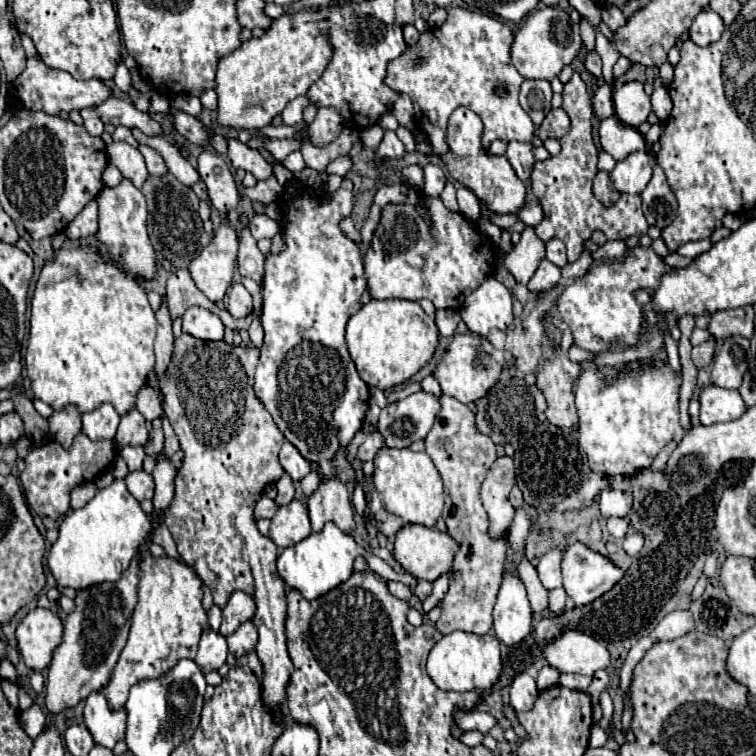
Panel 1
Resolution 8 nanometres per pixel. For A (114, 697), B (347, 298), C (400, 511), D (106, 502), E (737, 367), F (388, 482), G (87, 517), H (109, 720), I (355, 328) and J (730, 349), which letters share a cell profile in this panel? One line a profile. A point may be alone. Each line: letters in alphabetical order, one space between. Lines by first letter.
A
B
C F
D G
E J
H
I

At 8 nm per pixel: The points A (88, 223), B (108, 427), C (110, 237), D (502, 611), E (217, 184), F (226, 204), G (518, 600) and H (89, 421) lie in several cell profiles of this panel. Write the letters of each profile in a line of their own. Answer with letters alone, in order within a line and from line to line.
A
B H
C
D G
E F

